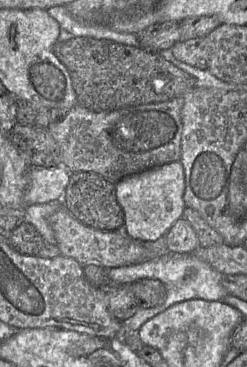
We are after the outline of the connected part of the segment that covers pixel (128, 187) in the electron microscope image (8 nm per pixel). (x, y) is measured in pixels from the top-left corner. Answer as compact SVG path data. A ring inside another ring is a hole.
M170 162L130 176L116 184L116 197L124 212L124 232L139 241L155 241L165 236L173 224L183 217L186 208L183 194L185 189L185 173L181 162Z

